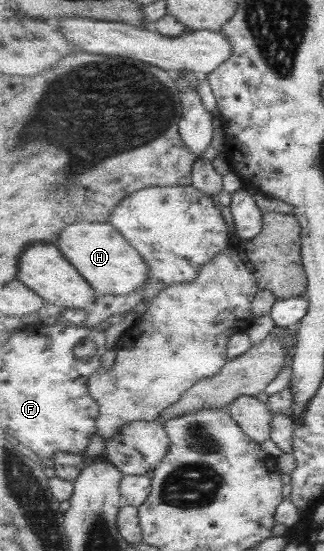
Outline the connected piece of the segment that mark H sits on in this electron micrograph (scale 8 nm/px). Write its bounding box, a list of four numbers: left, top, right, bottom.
[57,222,151,295]

